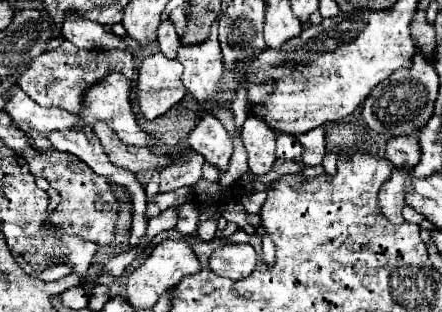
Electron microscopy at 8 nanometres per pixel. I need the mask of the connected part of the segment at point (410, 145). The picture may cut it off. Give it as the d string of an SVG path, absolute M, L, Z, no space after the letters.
M399 136L399 138L393 138L393 140L387 144L385 158L387 158L393 166L413 168L413 166L421 160L419 140L417 140L415 136Z

